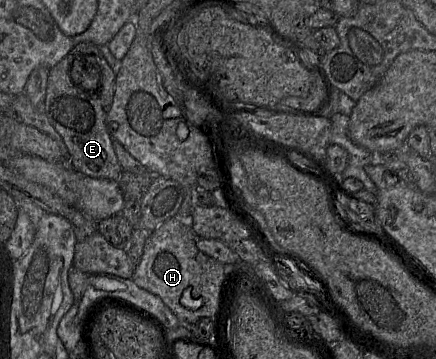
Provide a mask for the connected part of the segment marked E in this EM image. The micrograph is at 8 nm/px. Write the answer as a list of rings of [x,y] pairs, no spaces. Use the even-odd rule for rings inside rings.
[[[81,42],[55,66],[50,68],[45,97],[45,114],[55,130],[60,134],[68,151],[68,158],[62,163],[69,163],[75,171],[84,176],[118,181],[122,173],[107,124],[107,114],[111,108],[116,72],[108,64],[100,46],[91,42]],[[75,59],[80,59],[83,66],[92,68],[93,77],[98,76],[98,87],[95,91],[86,91],[74,84],[71,69]]]

